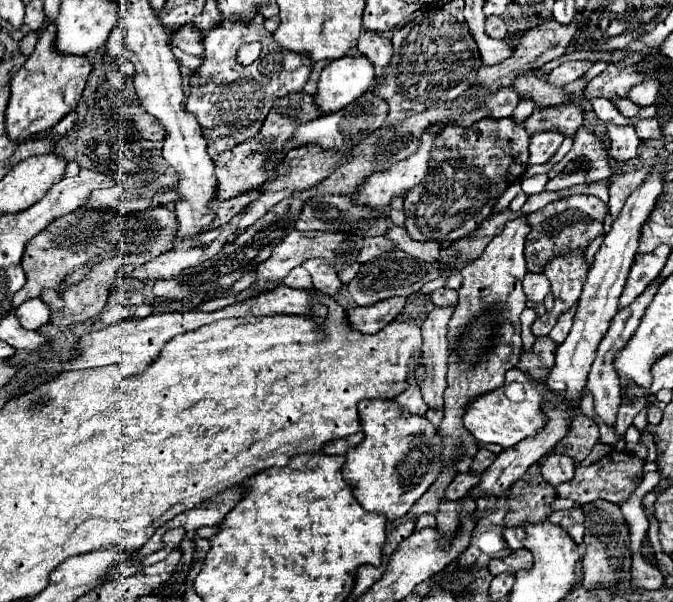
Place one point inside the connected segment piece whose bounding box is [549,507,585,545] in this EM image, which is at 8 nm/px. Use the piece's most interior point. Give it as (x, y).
(571, 520)

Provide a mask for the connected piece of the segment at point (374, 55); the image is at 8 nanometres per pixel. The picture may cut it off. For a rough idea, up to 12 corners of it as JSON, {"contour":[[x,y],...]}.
{"contour":[[363,31],[359,53],[371,59],[377,79],[385,79],[385,67],[393,57],[389,39]]}

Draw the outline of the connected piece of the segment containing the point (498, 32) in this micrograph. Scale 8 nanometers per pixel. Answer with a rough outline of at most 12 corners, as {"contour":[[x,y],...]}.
{"contour":[[487,17],[485,33],[493,39],[505,39],[507,29],[501,17]]}

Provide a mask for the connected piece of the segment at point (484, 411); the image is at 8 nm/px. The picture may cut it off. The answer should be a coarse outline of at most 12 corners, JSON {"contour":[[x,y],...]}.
{"contour":[[523,371],[469,403],[463,425],[509,449],[545,425]]}

